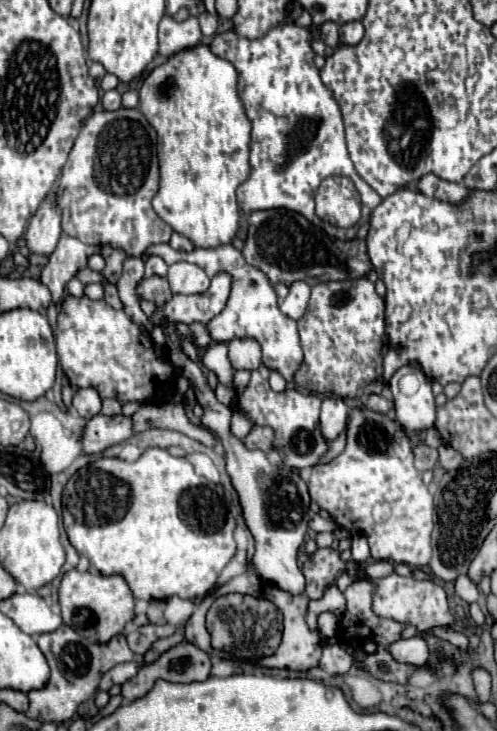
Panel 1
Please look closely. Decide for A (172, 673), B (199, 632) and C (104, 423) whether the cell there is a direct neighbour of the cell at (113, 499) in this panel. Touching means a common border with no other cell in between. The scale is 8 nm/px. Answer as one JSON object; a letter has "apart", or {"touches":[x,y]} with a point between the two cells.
{"A":"apart","B":{"touches":[206,594]},"C":{"touches":[123,441]}}

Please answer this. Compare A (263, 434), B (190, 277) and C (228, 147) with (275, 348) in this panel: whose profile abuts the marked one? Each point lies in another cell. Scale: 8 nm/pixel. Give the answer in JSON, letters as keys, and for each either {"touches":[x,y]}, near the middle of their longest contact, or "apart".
{"A":"apart","B":{"touches":[195,264]},"C":{"touches":[213,247]}}

